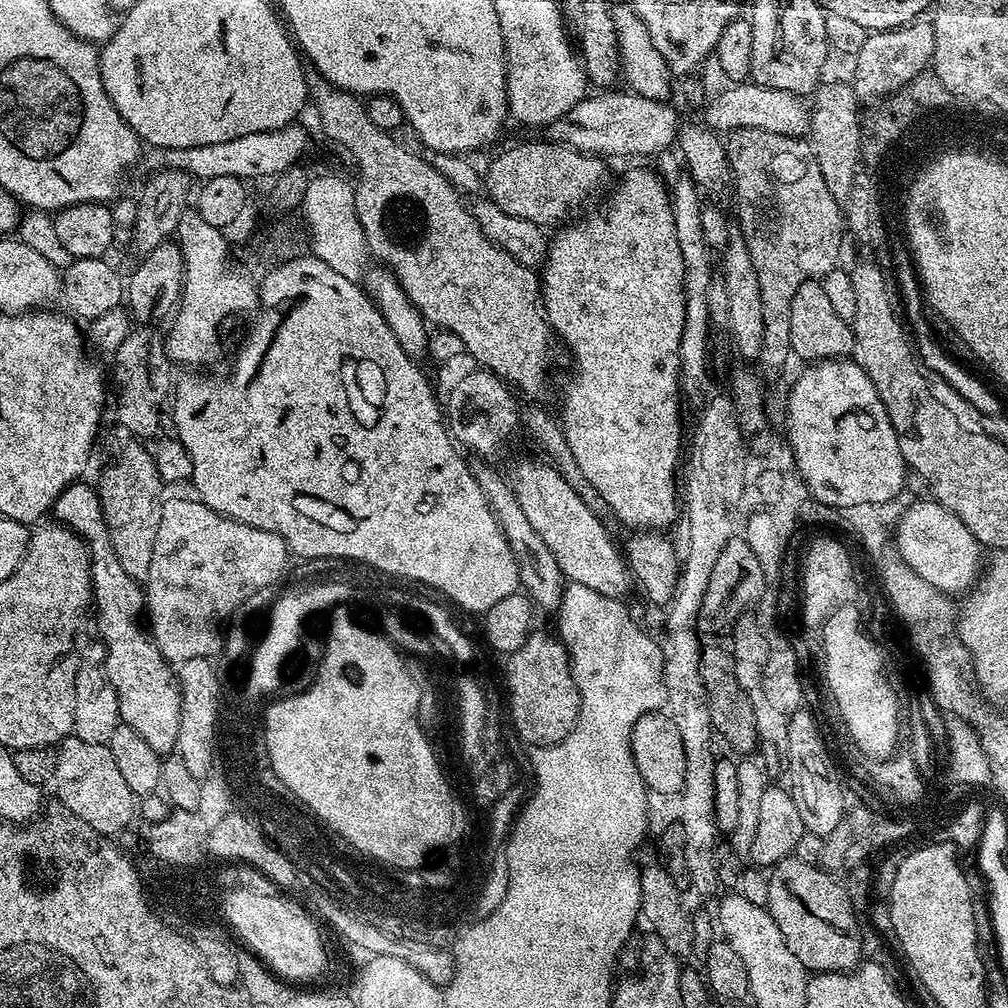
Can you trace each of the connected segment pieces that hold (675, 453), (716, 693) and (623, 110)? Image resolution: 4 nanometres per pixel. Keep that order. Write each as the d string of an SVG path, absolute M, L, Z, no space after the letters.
M651 167L632 168L621 178L620 185L605 202L604 216L600 212L592 212L581 220L575 220L565 223L557 231L561 232L549 239L548 253L544 255L542 265L544 274L542 272L539 277L542 307L548 318L548 325L558 337L559 343L561 340L566 347L576 348L576 377L569 382L568 389L564 392L564 401L561 402L560 414L558 413L559 425L564 429L566 443L570 446L579 469L606 500L611 515L620 519L628 530L664 530L676 520L676 467L679 464L681 467L682 464L680 443L684 440L684 428L680 425L682 393L679 382L679 339L682 338L684 322L683 260L675 234L670 192L665 181Z
M705 645L700 652L699 670L707 694L708 714L713 733L726 742L738 756L751 755L758 746L756 706L753 699L738 682L733 670L731 653L724 647Z
M604 90L600 96L585 95L562 118L547 125L546 136L553 144L565 144L591 156L649 156L671 149L678 140L677 109L669 103L650 100L631 90Z

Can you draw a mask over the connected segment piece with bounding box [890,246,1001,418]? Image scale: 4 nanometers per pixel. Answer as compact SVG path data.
M900 246L900 248L893 250L892 268L890 267L890 272L894 277L895 287L898 289L898 300L902 305L903 319L910 329L910 339L922 363L930 370L934 370L934 374L938 374L942 377L955 392L962 394L962 398L966 398L966 402L970 402L970 406L974 406L981 417L999 417L1001 415L999 398L996 397L978 377L971 376L971 374L963 368L963 363L957 362L944 352L943 347L937 340L936 334L928 324L929 313L926 311L926 301L922 295L920 277L916 274L912 262L912 254L908 251L907 247Z

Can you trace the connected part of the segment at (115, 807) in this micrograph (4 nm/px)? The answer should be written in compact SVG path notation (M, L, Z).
M71 735L60 741L54 753L57 769L54 770L51 783L56 786L56 796L60 799L59 807L82 818L86 826L98 830L101 836L119 837L136 816L138 798L122 779L122 774L114 762L114 754L110 754L108 745L82 742L81 738Z

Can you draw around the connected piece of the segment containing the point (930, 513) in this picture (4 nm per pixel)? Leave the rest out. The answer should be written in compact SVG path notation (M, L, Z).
M920 498L912 503L916 504L910 505L908 513L901 520L899 517L894 524L895 555L914 570L918 577L931 580L944 593L967 593L977 583L978 573L982 568L982 545L976 541L974 534L970 534L970 530L966 530L966 526L962 526L958 517L948 512L936 499Z

